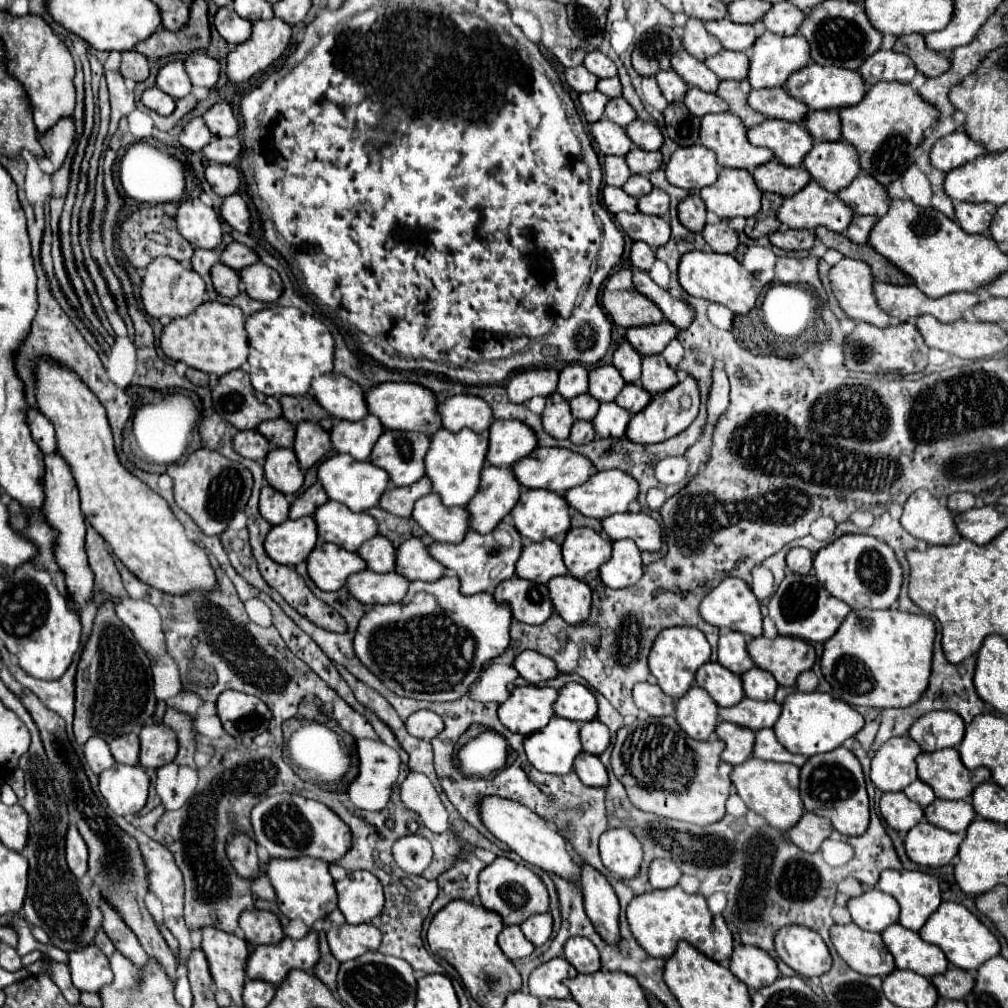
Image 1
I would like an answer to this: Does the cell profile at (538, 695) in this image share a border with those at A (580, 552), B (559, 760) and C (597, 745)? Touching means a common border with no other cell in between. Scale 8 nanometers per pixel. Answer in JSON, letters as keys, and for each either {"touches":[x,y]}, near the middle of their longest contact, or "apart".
{"A":"apart","B":{"touches":[540,728]},"C":"apart"}

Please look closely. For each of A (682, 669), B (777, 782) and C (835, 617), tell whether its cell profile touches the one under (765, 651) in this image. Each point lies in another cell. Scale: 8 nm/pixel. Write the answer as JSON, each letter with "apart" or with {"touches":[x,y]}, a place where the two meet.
{"A":"apart","B":"apart","C":{"touches":[795,636]}}

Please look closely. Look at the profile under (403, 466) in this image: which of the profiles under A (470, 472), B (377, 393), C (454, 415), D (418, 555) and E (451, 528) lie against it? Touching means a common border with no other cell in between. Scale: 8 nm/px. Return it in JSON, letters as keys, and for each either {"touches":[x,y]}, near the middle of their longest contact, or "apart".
{"A":{"touches":[425,456]},"B":{"touches":[405,430]},"C":"apart","D":"apart","E":"apart"}

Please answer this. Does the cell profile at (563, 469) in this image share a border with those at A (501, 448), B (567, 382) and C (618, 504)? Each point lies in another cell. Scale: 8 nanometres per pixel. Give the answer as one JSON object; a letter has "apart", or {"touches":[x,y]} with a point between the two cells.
{"A":{"touches":[523,458]},"B":"apart","C":{"touches":[579,484]}}

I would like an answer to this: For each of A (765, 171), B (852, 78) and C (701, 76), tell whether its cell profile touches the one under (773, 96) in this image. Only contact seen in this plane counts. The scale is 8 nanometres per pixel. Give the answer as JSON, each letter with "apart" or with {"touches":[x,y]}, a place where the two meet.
{"A":"apart","B":{"touches":[796,98]},"C":"apart"}

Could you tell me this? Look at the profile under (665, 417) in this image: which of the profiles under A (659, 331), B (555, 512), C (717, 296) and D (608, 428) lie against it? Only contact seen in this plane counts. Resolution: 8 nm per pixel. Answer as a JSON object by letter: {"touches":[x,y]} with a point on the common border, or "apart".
{"A":"apart","B":"apart","C":"apart","D":{"touches":[627,425]}}

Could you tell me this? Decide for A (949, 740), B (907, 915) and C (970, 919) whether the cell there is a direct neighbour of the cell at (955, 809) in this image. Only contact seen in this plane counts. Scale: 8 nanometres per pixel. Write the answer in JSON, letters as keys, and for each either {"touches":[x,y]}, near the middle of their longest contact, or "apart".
{"A":"apart","B":"apart","C":"apart"}

